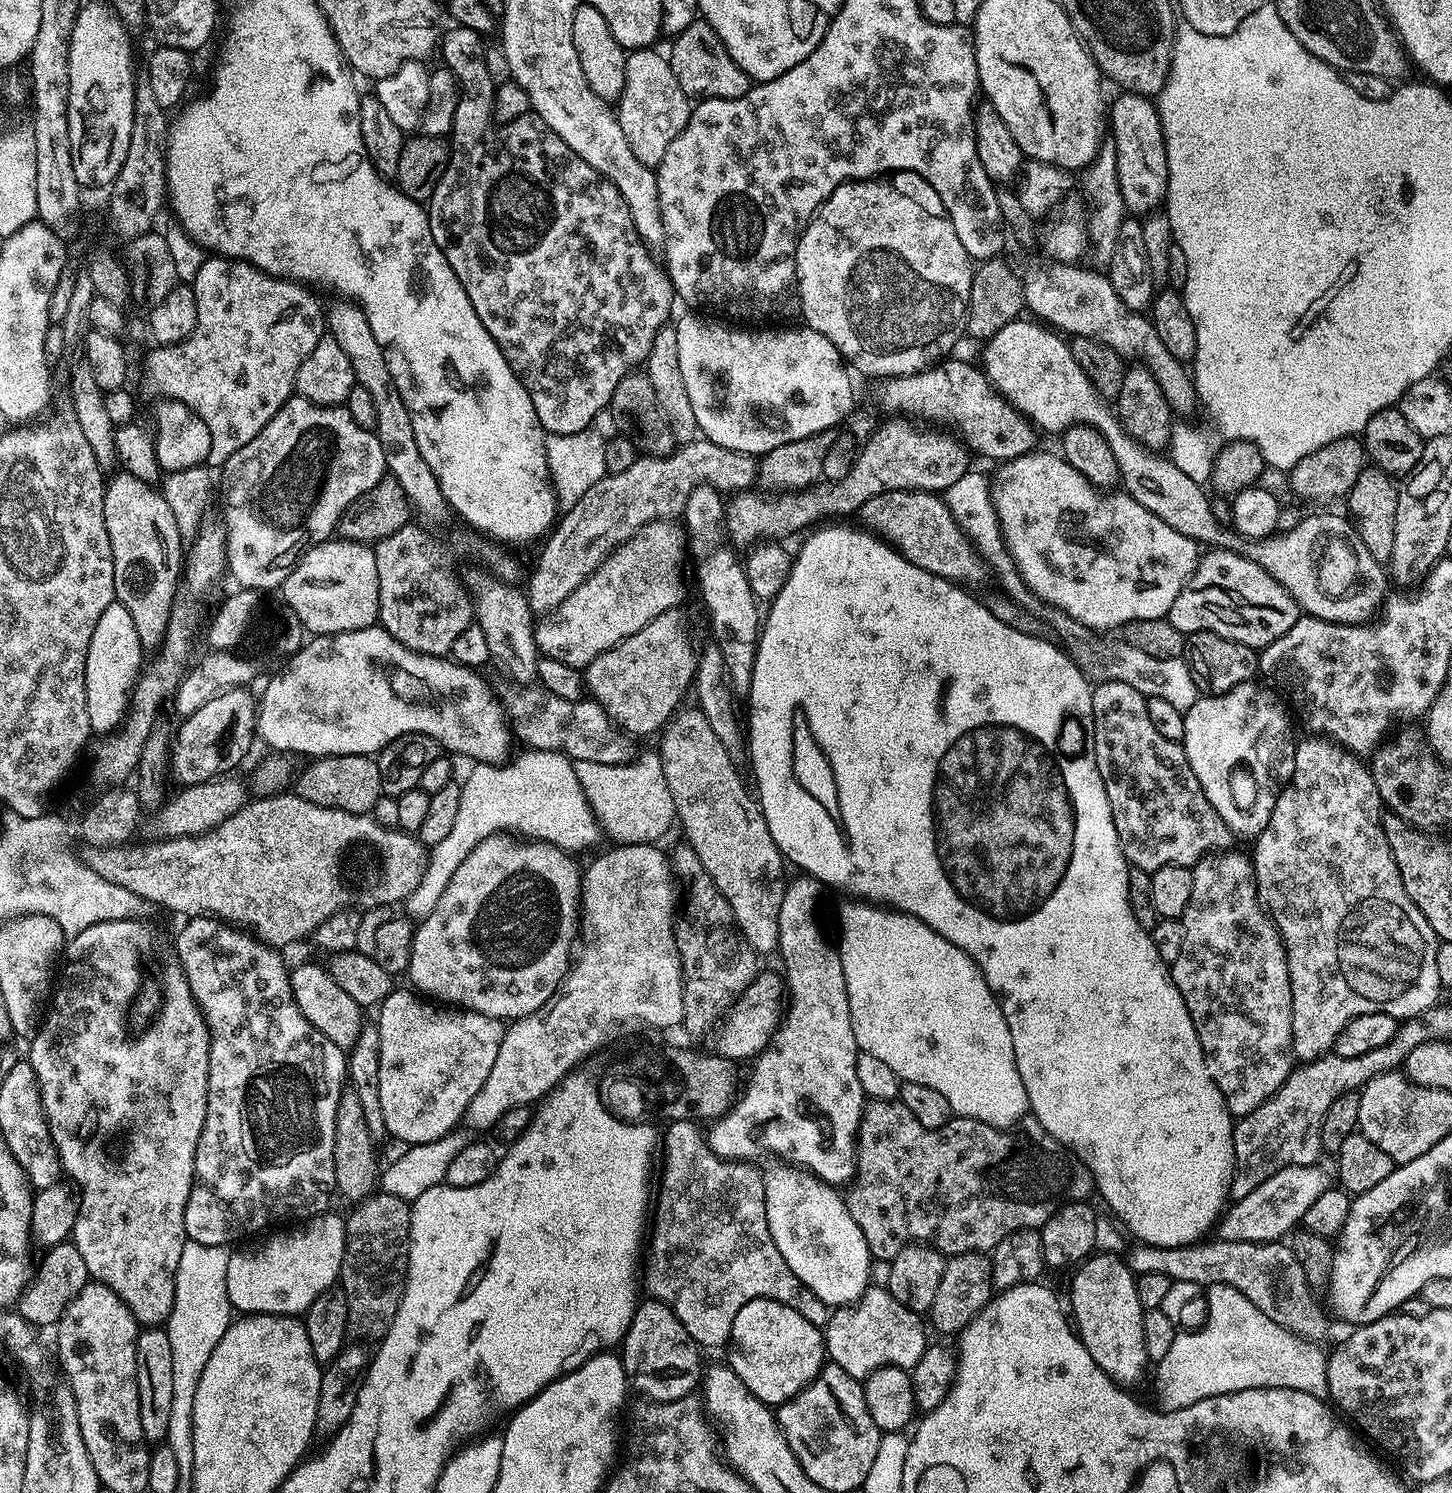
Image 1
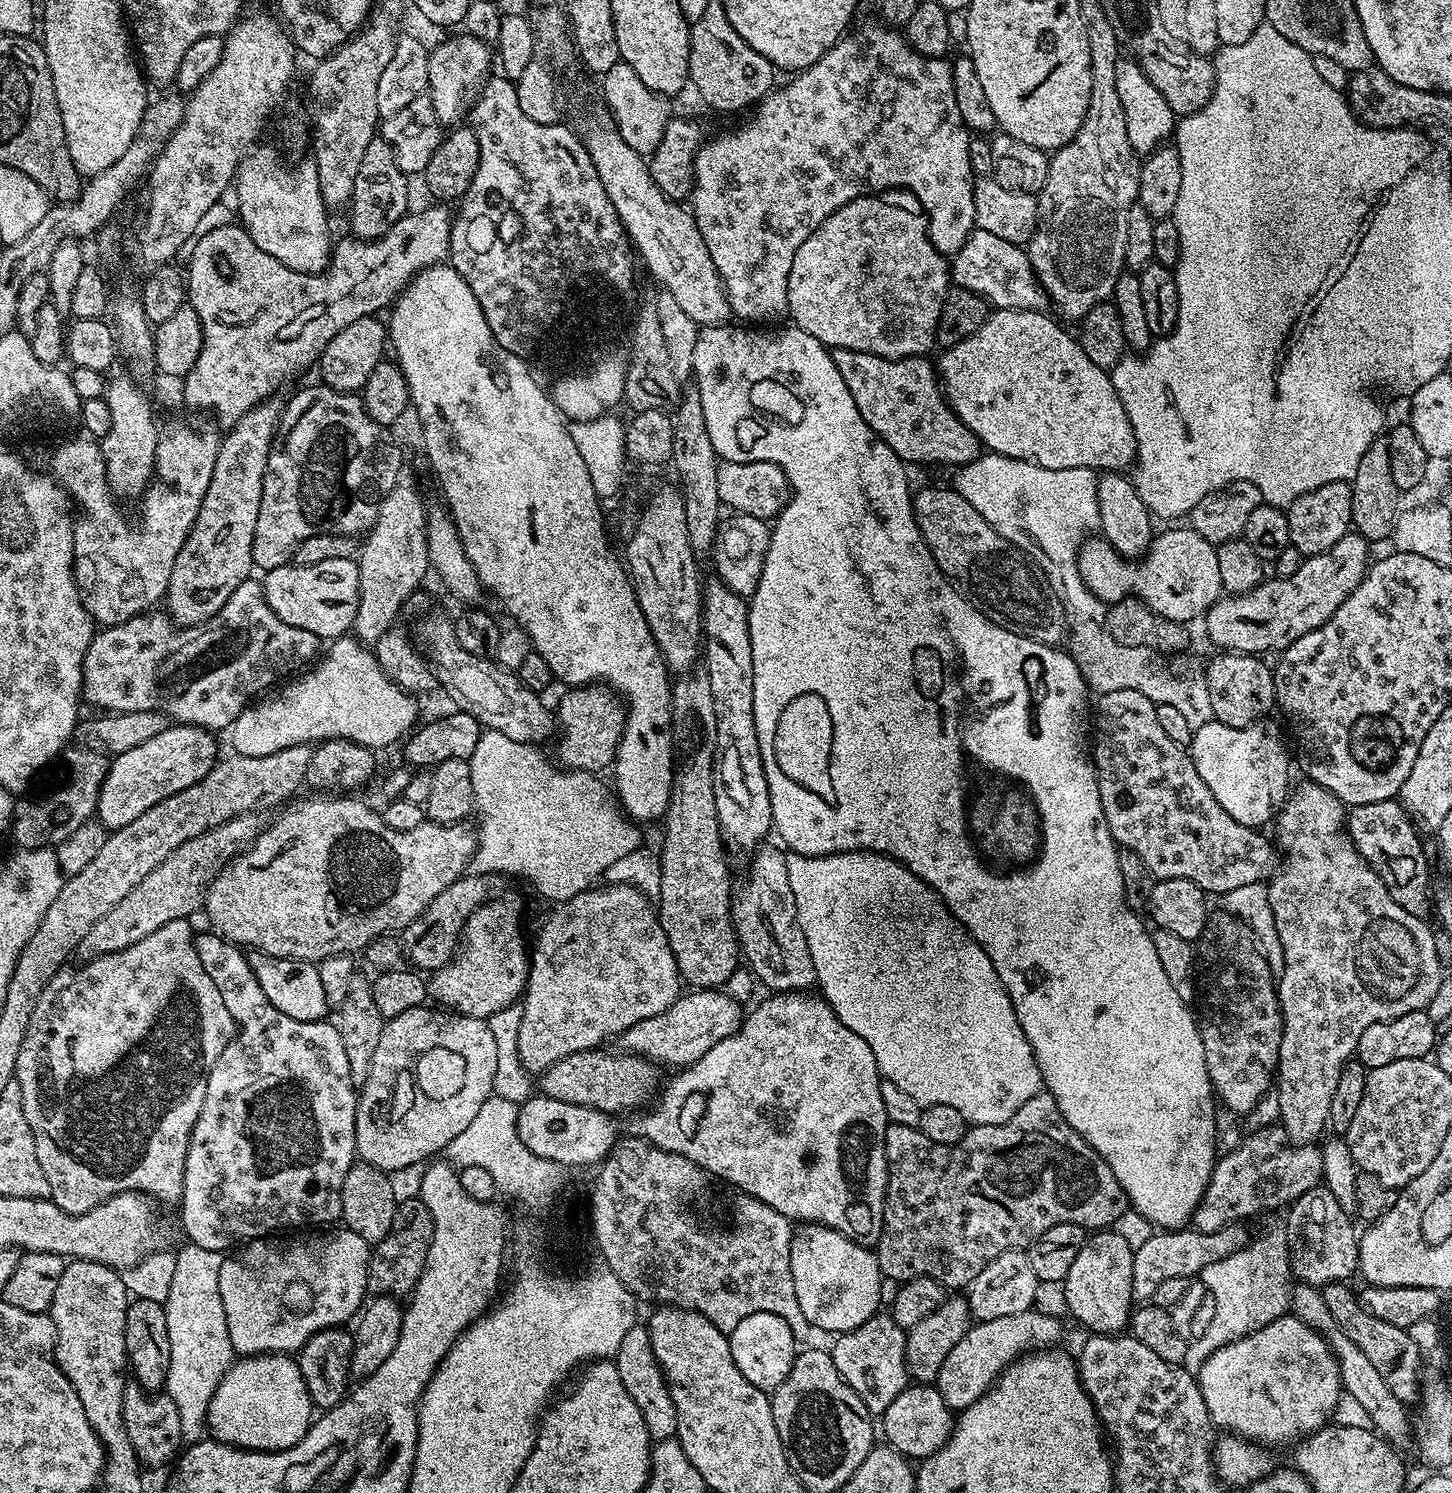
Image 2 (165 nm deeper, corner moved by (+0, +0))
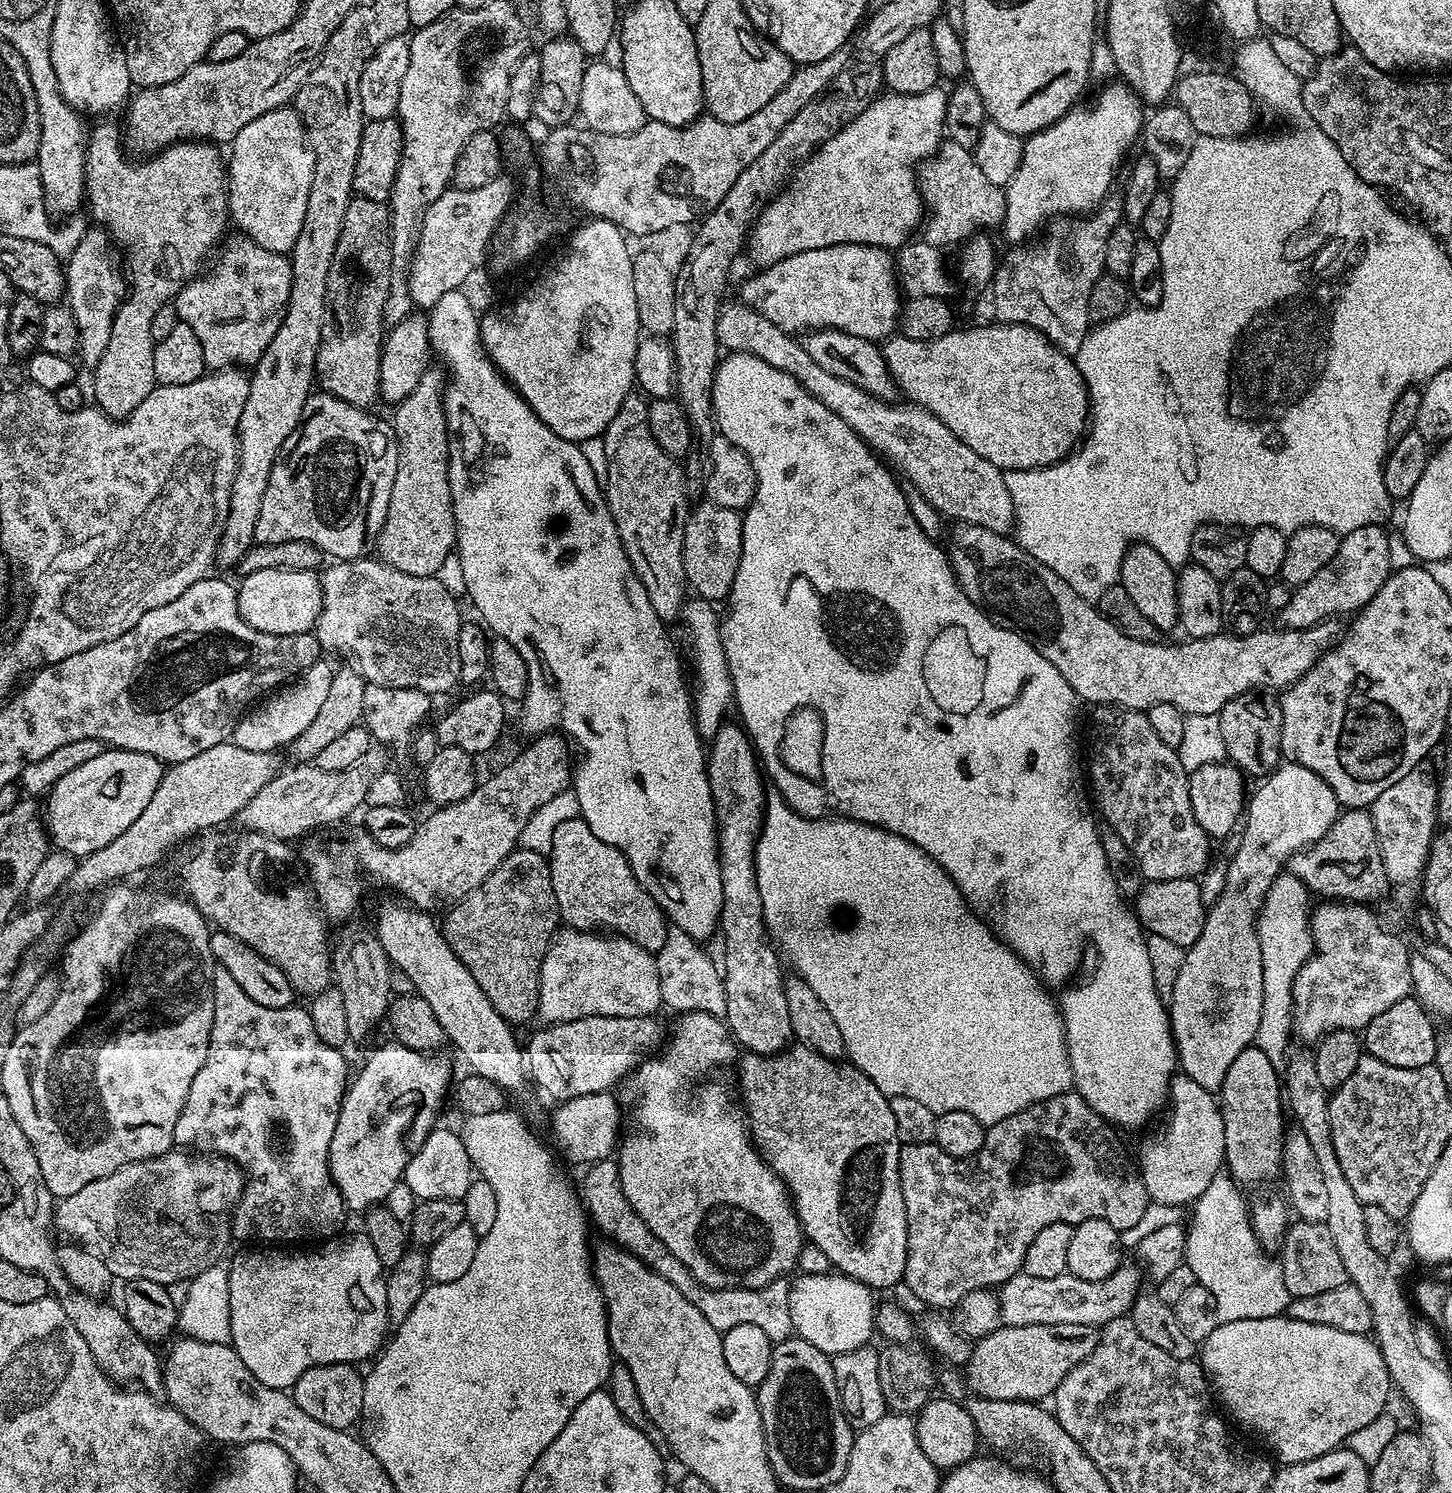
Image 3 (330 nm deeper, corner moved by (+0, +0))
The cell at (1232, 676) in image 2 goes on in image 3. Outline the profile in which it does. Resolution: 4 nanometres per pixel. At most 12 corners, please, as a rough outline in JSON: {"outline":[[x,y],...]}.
{"outline":[[1272,694],[1219,712],[1227,759],[1249,777],[1282,763],[1282,710]]}

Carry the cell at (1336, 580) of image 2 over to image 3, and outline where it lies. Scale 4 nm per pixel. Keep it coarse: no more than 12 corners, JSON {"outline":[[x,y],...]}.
{"outline":[[1343,533],[1338,554],[1293,591],[1284,628],[1365,608],[1392,575],[1389,533]]}

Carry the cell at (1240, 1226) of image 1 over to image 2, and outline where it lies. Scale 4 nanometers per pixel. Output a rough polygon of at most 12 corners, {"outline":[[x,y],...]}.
{"outline":[[1243,1223],[1160,1230],[1132,1253],[1132,1295],[1199,1277],[1249,1243]]}

